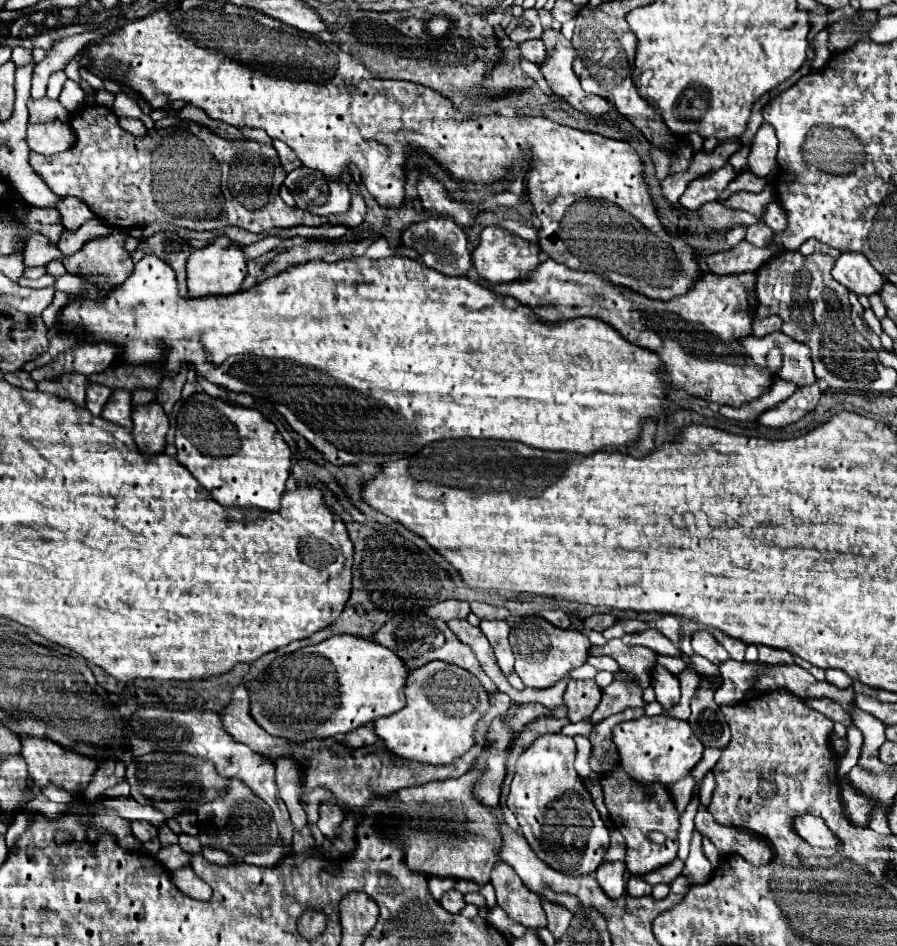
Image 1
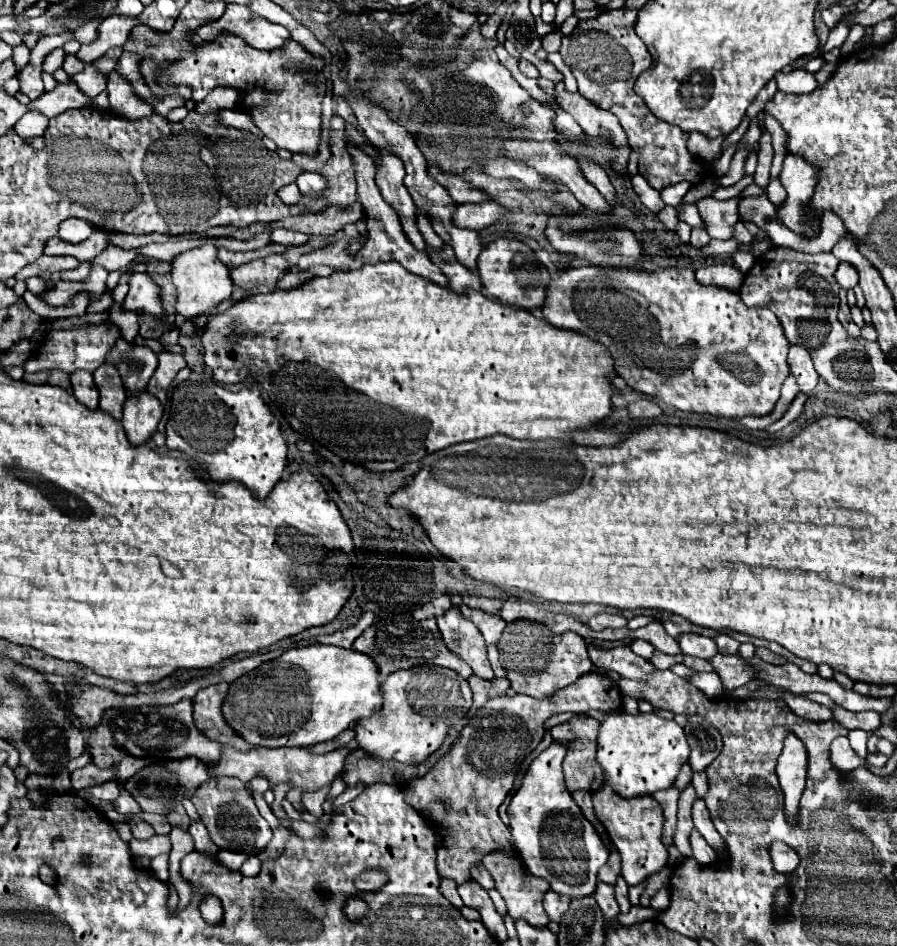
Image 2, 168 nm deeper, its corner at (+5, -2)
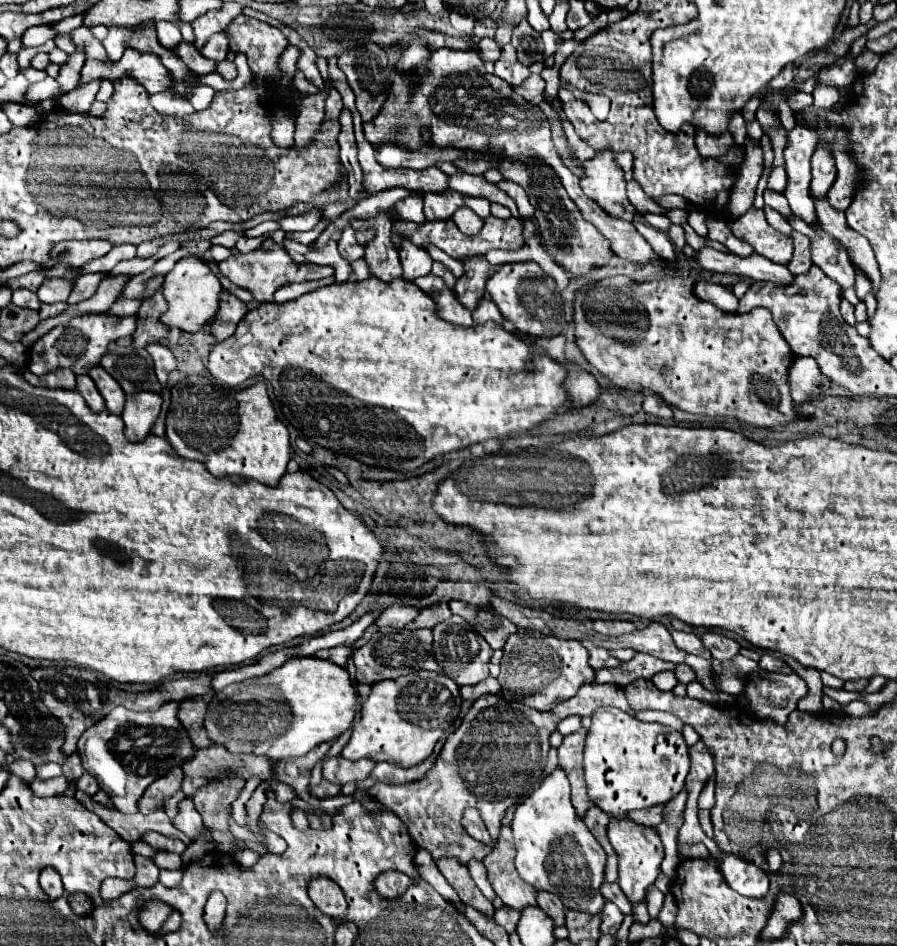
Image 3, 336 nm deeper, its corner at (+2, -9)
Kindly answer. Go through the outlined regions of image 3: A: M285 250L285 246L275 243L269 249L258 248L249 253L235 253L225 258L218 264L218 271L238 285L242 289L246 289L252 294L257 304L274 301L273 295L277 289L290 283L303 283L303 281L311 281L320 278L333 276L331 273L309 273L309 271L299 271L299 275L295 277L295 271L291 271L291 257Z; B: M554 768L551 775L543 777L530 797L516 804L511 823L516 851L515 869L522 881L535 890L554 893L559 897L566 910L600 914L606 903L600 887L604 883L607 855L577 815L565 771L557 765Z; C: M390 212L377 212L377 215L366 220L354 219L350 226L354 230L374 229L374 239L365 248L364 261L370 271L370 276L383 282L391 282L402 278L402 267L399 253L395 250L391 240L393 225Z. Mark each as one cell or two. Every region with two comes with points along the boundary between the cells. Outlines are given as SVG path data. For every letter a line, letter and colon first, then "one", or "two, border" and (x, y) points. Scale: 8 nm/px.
A: one
B: one
C: one

